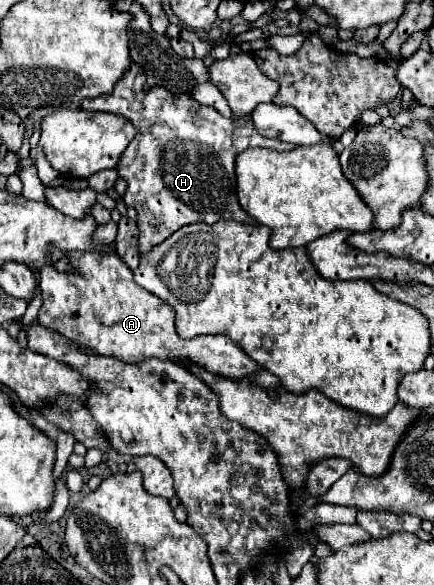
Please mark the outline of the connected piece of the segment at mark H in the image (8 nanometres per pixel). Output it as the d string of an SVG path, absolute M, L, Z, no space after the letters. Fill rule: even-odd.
M131 65L121 81L115 85L111 95L103 95L105 101L83 101L81 109L85 111L111 111L127 117L135 129L135 141L123 153L123 159L117 165L117 173L127 179L129 187L123 195L125 205L135 207L137 225L139 225L139 255L149 253L155 245L165 241L179 227L189 223L215 223L221 219L235 219L241 223L253 223L253 219L241 209L237 201L235 189L235 157L247 147L271 147L271 149L291 149L291 145L275 139L265 139L253 127L251 117L243 119L227 119L215 107L207 107L197 103L191 95L173 95L161 87L151 87L145 91L145 77L137 65Z

